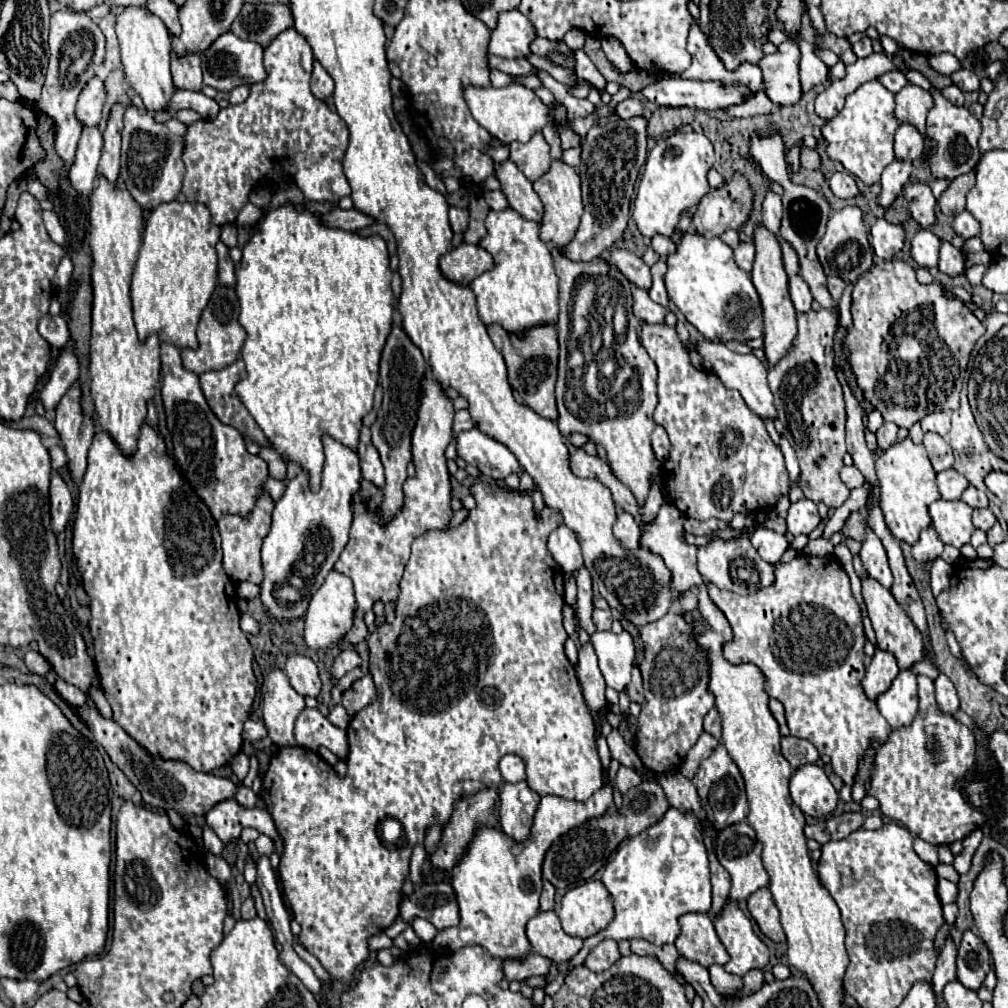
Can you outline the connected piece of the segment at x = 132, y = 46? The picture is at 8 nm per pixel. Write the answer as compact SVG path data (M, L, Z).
M125 7L123 13L117 15L117 39L121 47L121 63L129 85L141 95L145 107L149 111L161 111L173 95L173 81L169 71L169 51L171 39L163 25L163 21L145 7Z

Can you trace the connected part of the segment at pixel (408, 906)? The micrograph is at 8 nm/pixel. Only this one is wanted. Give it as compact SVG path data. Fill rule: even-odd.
M425 883L415 887L401 905L403 921L423 917L431 921L439 931L459 925L459 909L453 887L449 883Z

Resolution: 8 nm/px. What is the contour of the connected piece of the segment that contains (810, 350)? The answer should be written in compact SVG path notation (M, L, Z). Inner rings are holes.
M819 309L797 315L797 337L793 349L773 369L769 369L769 387L775 395L775 407L779 411L779 423L785 429L785 437L797 453L801 465L799 487L813 503L825 503L827 509L841 507L849 489L839 479L843 467L845 449L845 397L841 383L835 375L835 331L839 327L839 315L835 309Z

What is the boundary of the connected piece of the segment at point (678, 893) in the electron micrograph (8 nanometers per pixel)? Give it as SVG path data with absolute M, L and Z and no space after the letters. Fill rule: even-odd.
M669 809L665 817L639 833L633 839L623 841L605 865L605 873L601 877L605 889L613 897L615 919L609 927L597 937L585 939L583 949L569 959L567 963L559 963L559 975L553 983L545 987L545 993L555 995L563 985L565 973L569 967L577 967L585 961L587 953L603 939L611 937L619 939L647 939L655 945L673 943L679 935L677 919L689 911L707 913L711 909L711 881L709 881L709 861L707 849L701 837L701 825L691 813L681 813L677 809Z

